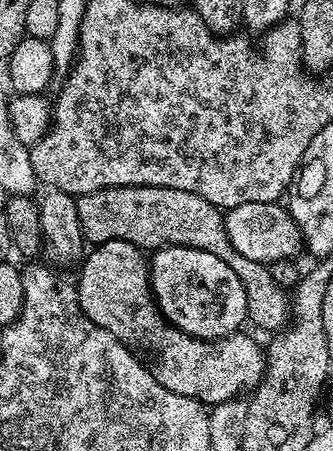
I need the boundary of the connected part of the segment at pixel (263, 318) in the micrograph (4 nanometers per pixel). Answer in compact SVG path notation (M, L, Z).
M110 186L97 192L78 195L77 220L81 220L81 232L88 243L98 244L109 240L125 240L144 252L154 252L164 246L184 246L213 252L229 268L233 268L241 288L245 288L245 304L250 325L259 330L279 332L288 325L292 303L288 291L274 283L270 265L241 256L229 244L227 229L223 223L225 214L220 207L209 204L201 196L181 192L181 188L157 188L156 186Z

